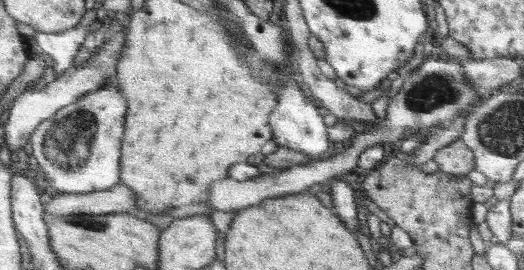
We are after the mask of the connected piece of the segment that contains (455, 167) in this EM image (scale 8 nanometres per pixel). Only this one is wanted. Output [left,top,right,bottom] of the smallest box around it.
[432,139,476,176]

